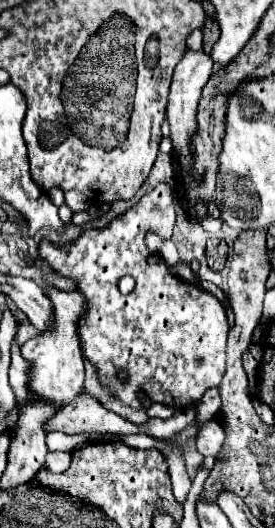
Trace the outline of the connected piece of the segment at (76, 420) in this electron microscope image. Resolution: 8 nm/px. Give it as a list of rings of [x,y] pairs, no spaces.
[[[89,393],[77,395],[71,403],[63,405],[55,419],[49,423],[49,431],[61,431],[61,433],[91,433],[91,435],[105,435],[105,433],[123,433],[123,435],[135,435],[145,433],[145,425],[131,423],[117,413],[107,411],[97,399],[93,399]]]

